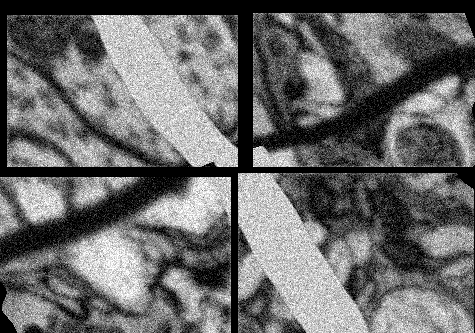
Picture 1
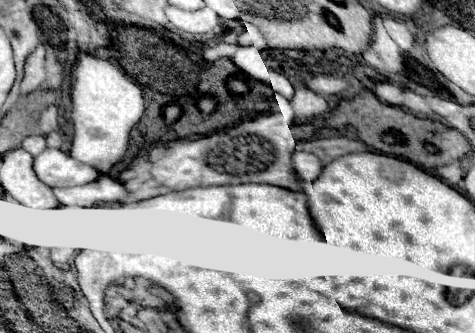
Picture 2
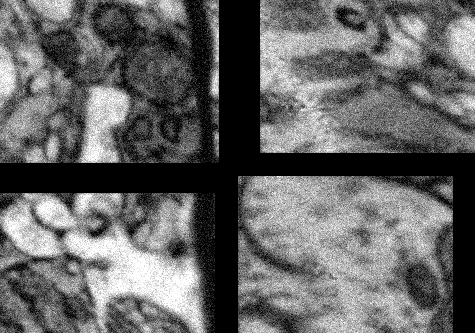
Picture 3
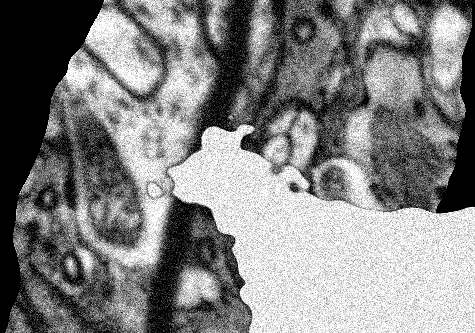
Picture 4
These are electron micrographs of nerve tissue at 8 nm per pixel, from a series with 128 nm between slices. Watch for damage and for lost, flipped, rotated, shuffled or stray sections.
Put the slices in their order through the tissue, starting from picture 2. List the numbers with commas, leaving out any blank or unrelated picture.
2, 3, 4, 1

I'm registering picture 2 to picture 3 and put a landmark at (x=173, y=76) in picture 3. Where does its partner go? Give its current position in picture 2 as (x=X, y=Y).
(x=171, y=68)

